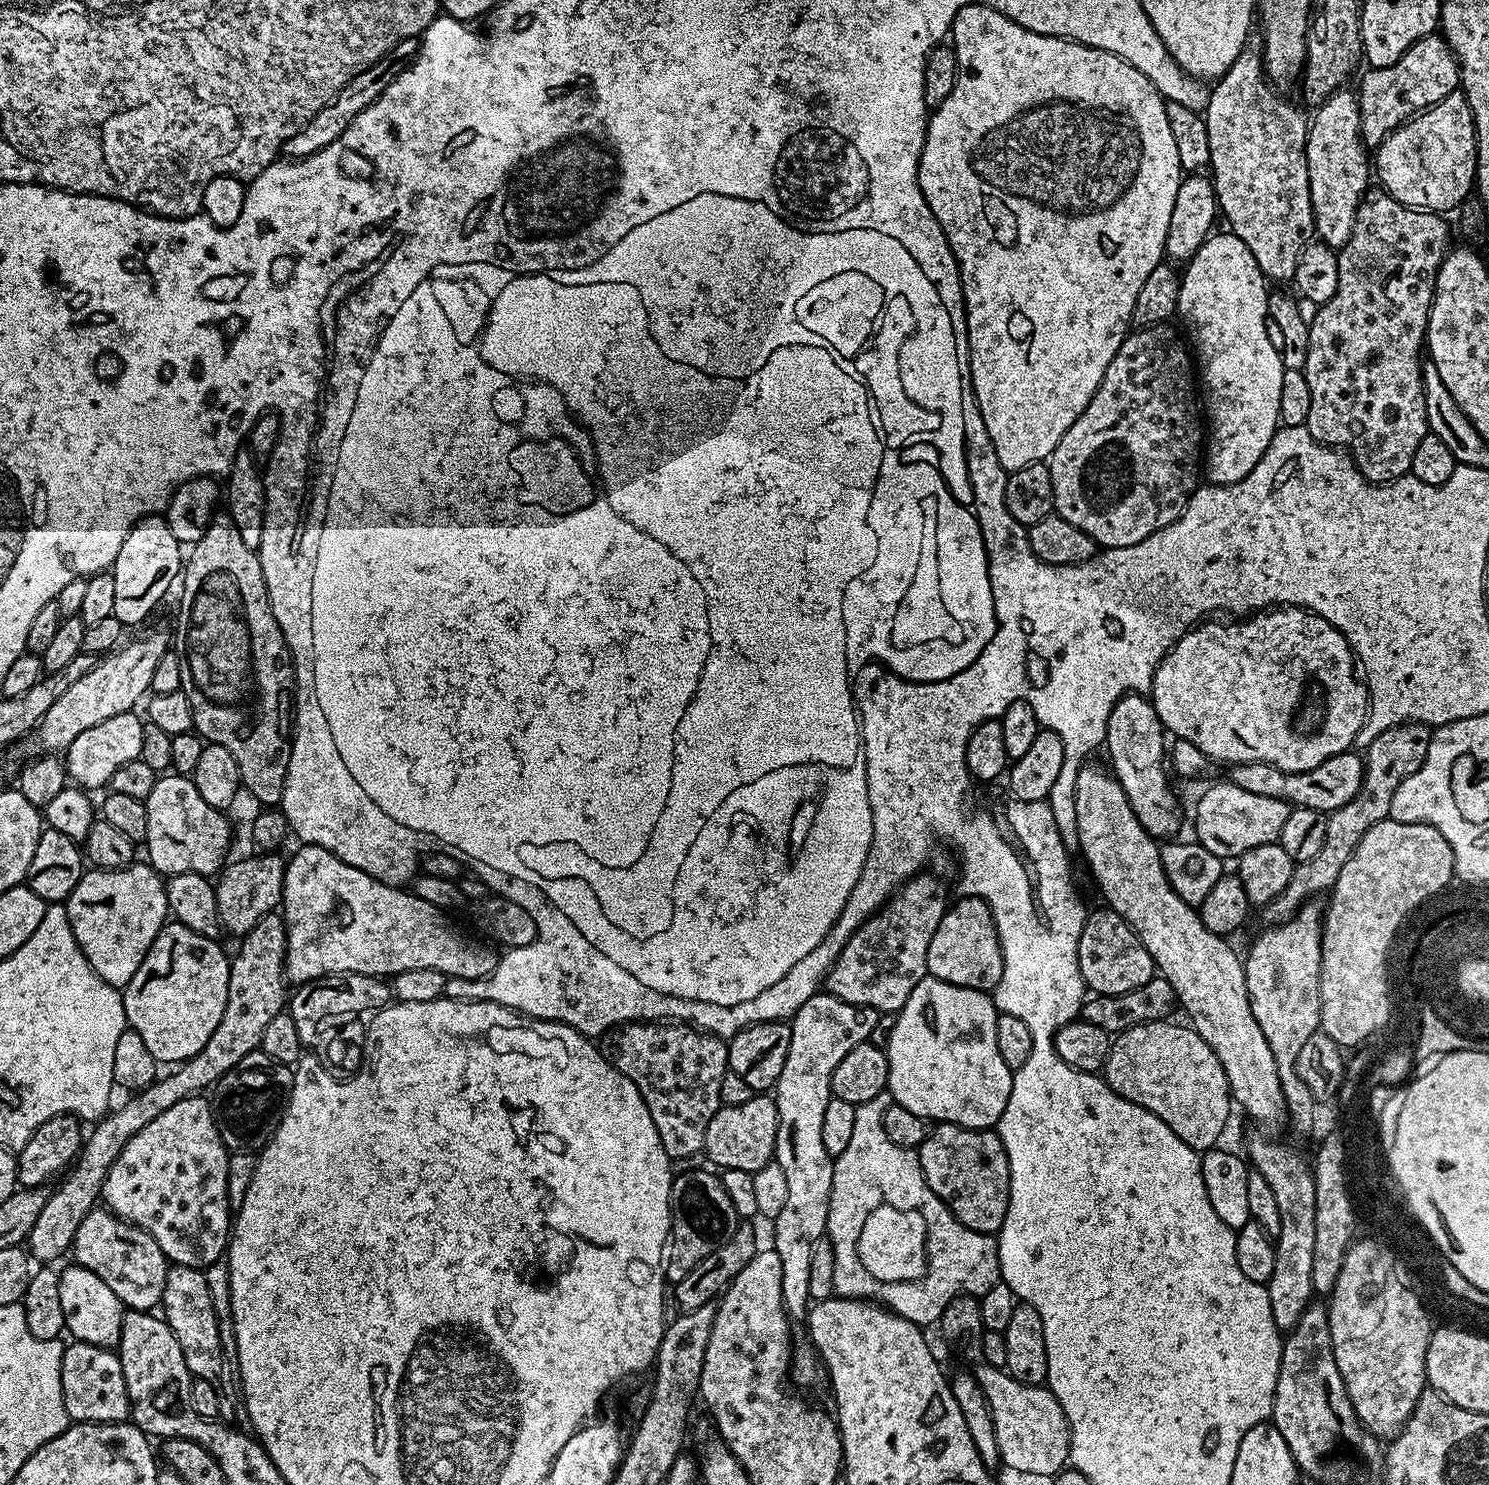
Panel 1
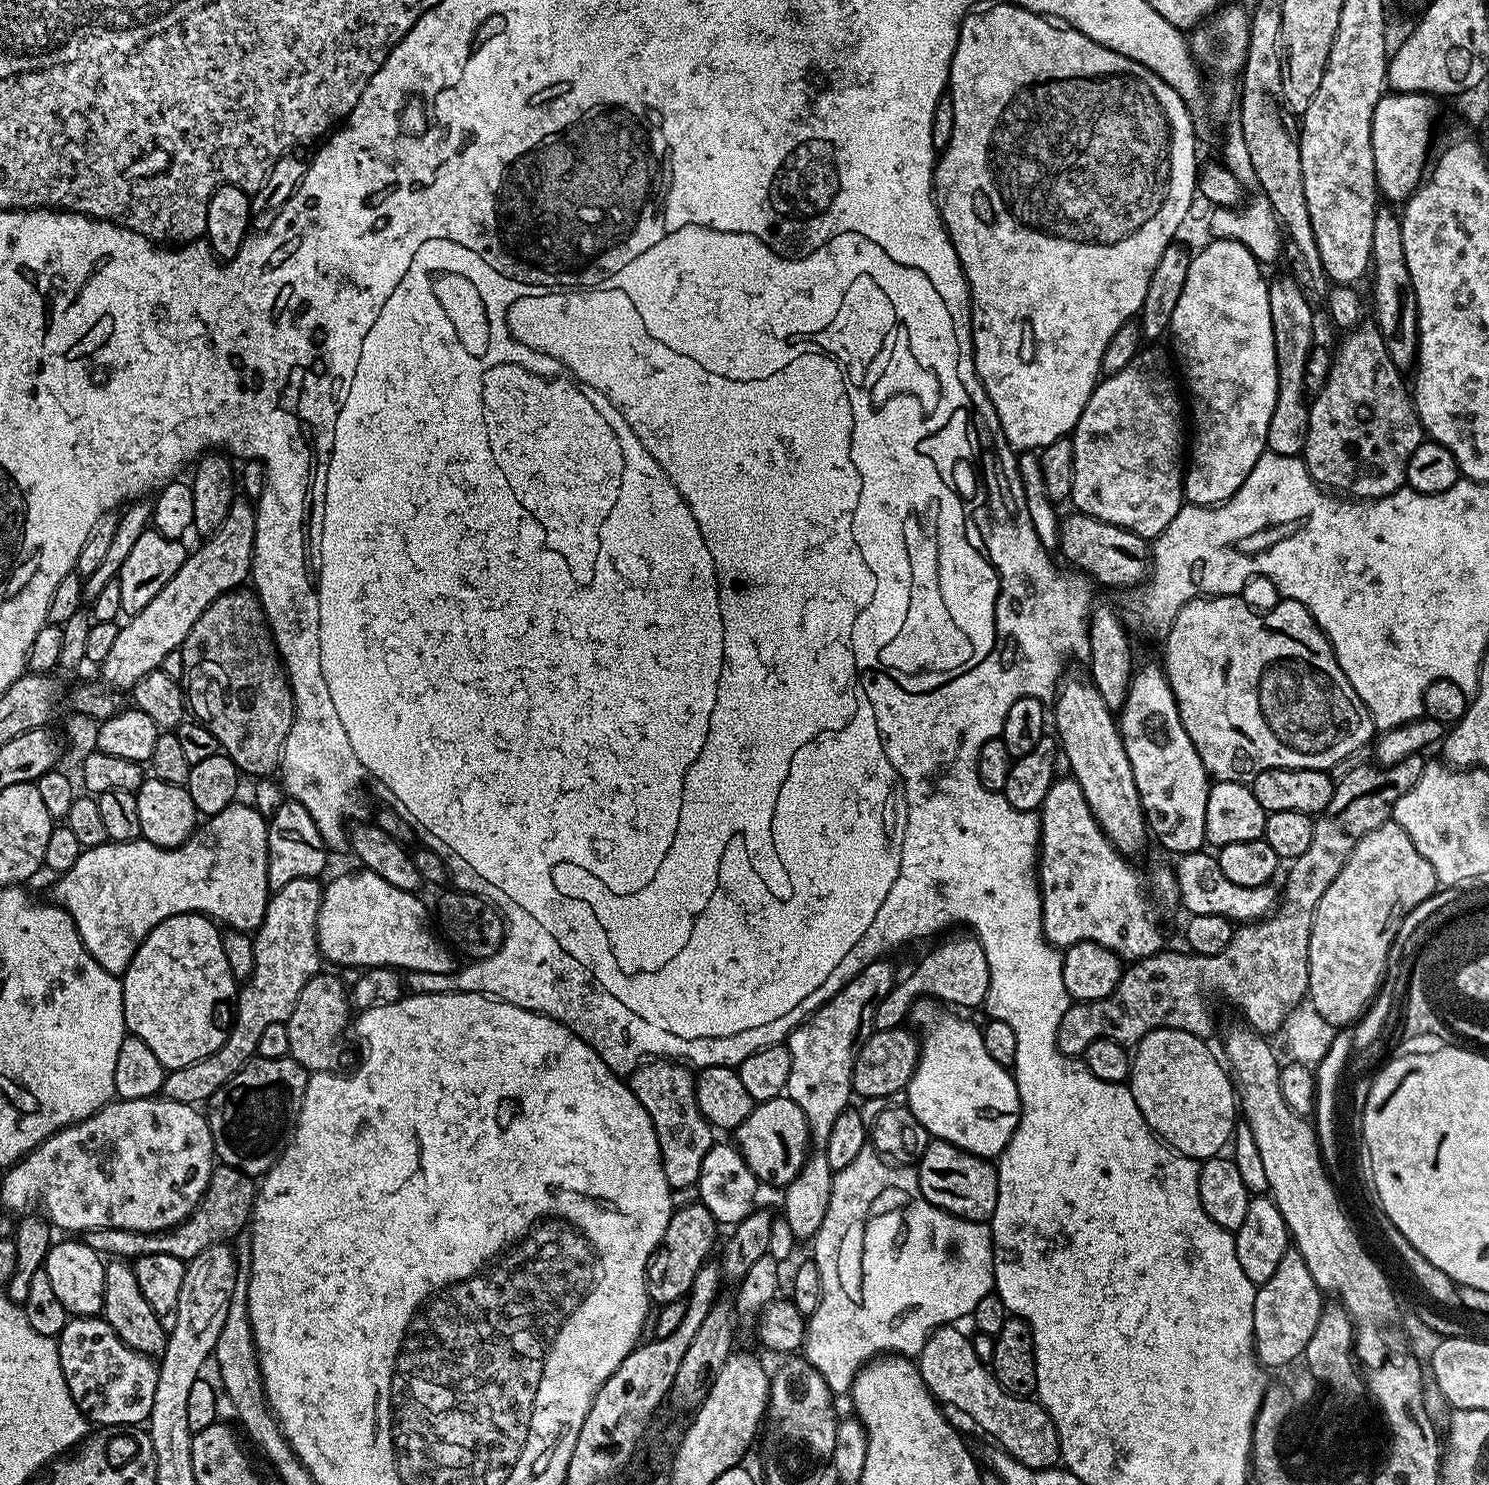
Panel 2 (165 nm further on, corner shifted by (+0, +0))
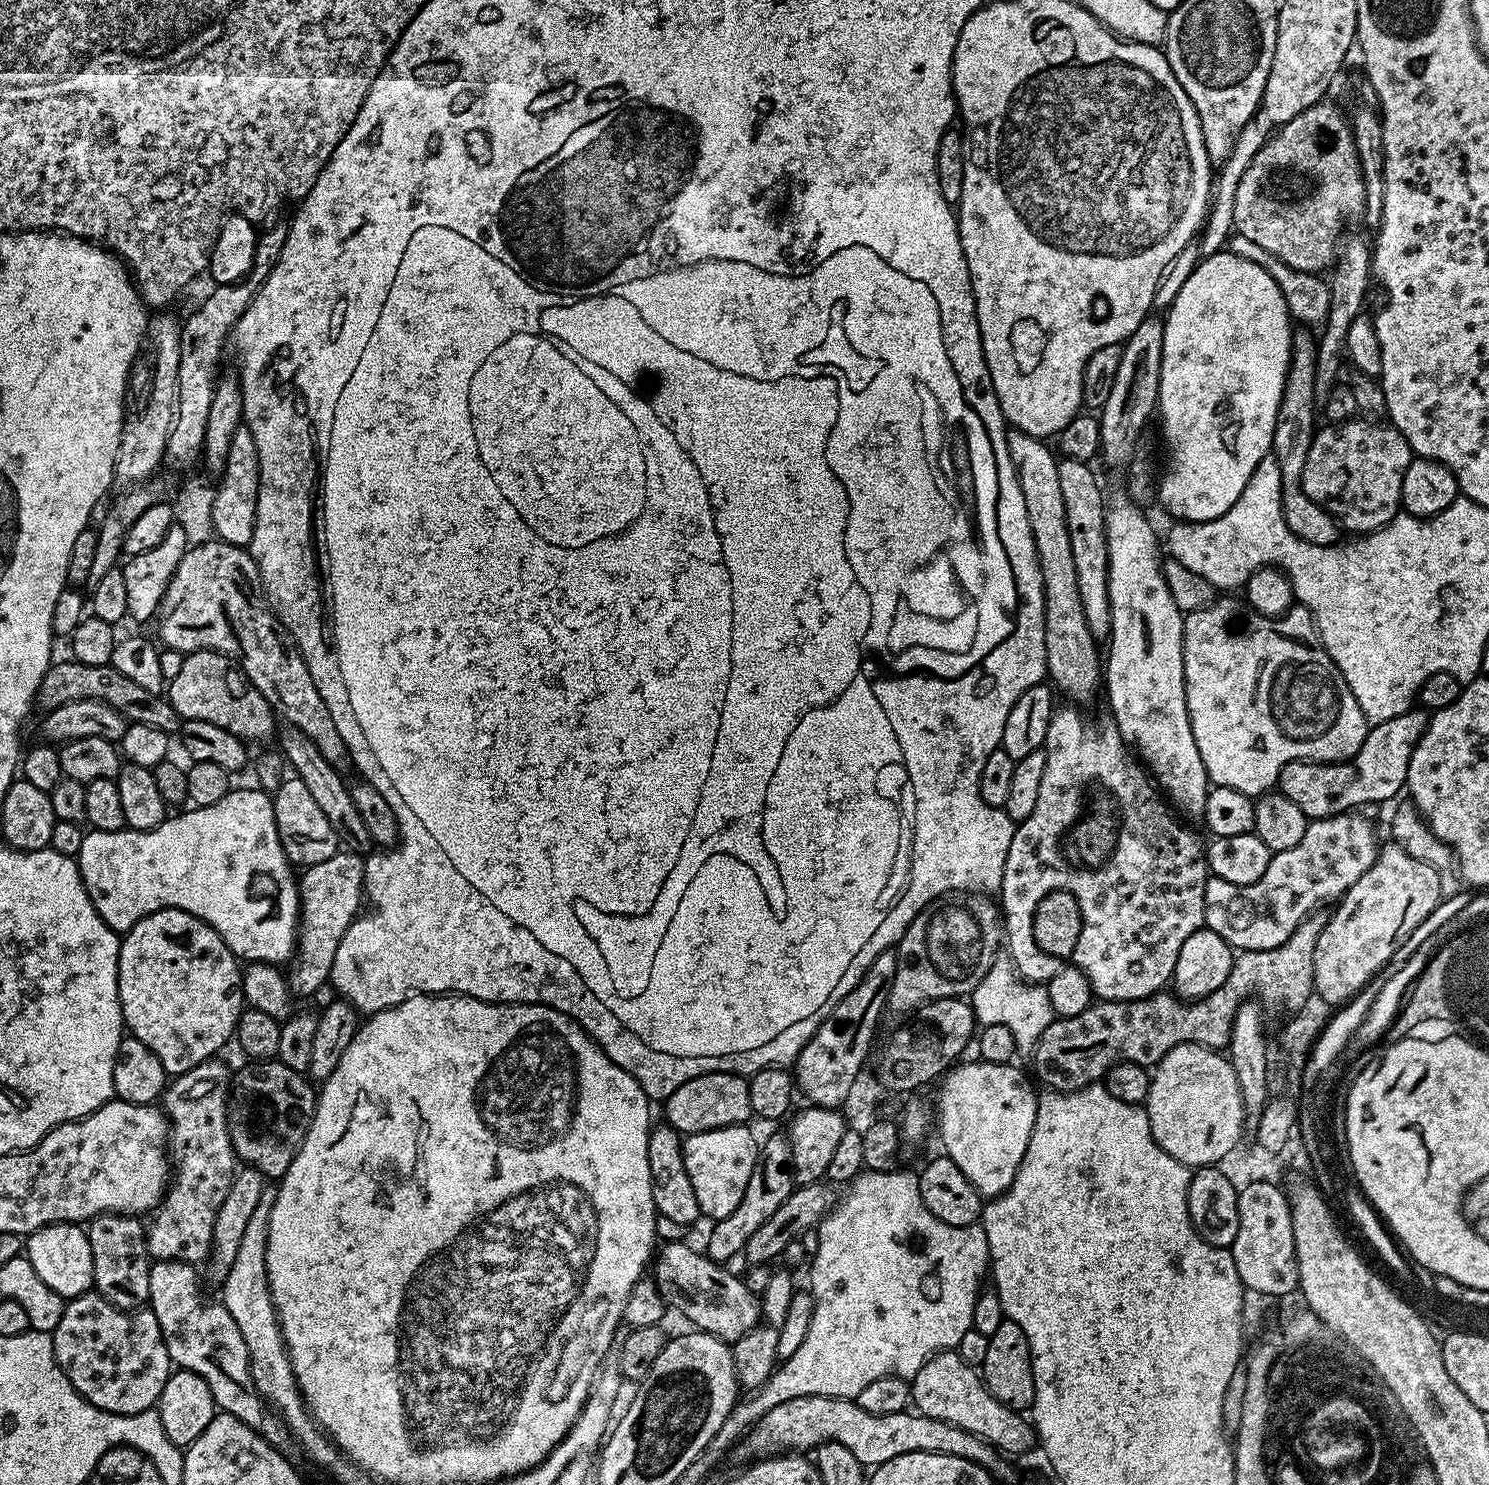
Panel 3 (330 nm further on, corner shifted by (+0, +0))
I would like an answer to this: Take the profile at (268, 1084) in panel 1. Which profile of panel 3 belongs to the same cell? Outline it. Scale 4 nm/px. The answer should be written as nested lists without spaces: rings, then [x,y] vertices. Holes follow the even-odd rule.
[[[256,1062],[252,1068],[244,1068],[234,1080],[228,1105],[228,1129],[232,1145],[236,1151],[237,1161],[249,1168],[257,1168],[266,1178],[279,1178],[290,1170],[290,1162],[298,1154],[302,1142],[306,1138],[308,1128],[316,1113],[317,1089],[310,1083],[309,1077],[302,1072],[290,1070],[290,1066],[279,1062]]]

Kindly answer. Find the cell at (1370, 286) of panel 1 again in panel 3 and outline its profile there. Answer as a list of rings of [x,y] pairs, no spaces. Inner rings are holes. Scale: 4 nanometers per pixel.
[[[1349,418],[1328,422],[1313,435],[1300,486],[1306,498],[1336,519],[1345,533],[1367,534],[1388,524],[1401,511],[1402,478],[1414,453],[1406,438],[1388,422]]]

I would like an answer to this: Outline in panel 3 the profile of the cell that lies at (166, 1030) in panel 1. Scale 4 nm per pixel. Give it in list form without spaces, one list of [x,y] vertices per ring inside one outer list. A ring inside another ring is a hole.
[[[163,908],[146,918],[142,918],[129,932],[123,933],[120,942],[120,965],[118,966],[118,990],[120,991],[120,1005],[124,1015],[125,1029],[136,1039],[141,1040],[154,1054],[158,1054],[158,1062],[162,1062],[165,1073],[173,1077],[181,1076],[189,1072],[194,1066],[198,1066],[204,1060],[211,1060],[217,1055],[216,1052],[227,1040],[233,1039],[236,1024],[240,1021],[240,1014],[245,1007],[244,992],[240,988],[242,975],[241,961],[228,949],[226,942],[219,936],[205,920],[199,920],[194,914],[183,912],[177,908]]]

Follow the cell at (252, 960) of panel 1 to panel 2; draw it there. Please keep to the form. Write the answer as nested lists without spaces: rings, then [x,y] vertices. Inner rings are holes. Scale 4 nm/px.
[[[294,878],[294,882],[282,886],[282,890],[269,895],[266,914],[252,936],[254,970],[250,974],[250,978],[239,985],[234,1005],[232,1029],[228,1032],[226,1042],[222,1042],[222,1046],[218,1046],[218,1050],[214,1050],[214,1054],[202,1058],[197,1064],[171,1069],[164,1077],[162,1089],[163,1095],[167,1099],[193,1106],[203,1105],[227,1080],[234,1078],[234,1074],[238,1070],[242,1070],[242,1066],[246,1066],[249,1060],[256,1056],[258,1042],[273,1022],[288,1021],[298,1002],[298,994],[302,994],[302,986],[306,986],[306,982],[310,982],[310,978],[314,978],[321,971],[322,957],[318,946],[316,923],[318,922],[318,910],[322,906],[323,893],[324,889],[319,879]]]

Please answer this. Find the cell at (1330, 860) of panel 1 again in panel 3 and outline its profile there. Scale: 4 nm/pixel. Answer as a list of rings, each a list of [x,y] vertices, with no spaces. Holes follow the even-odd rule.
[[[1327,911],[1310,912],[1294,934],[1280,946],[1274,946],[1274,950],[1240,952],[1232,961],[1230,978],[1214,994],[1200,1000],[1189,1002],[1161,990],[1141,1000],[1092,1002],[1074,1017],[1053,1018],[1050,1026],[1042,1030],[1034,1049],[1035,1079],[1054,1092],[1077,1092],[1103,1081],[1104,1075],[1124,1060],[1155,1066],[1179,1044],[1227,1049],[1236,1008],[1249,998],[1255,998],[1268,1010],[1285,1008],[1286,1013],[1295,1013],[1314,993],[1314,946],[1318,946],[1318,934],[1322,934],[1328,918]]]

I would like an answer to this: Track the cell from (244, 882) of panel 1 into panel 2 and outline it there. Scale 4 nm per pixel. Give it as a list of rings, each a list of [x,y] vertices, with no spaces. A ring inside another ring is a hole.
[[[285,799],[282,806],[272,813],[268,820],[268,887],[272,892],[282,890],[282,886],[287,886],[294,882],[294,878],[316,878],[320,871],[328,864],[329,849],[324,843],[322,834],[318,834],[318,826],[314,826],[314,818],[310,818],[310,813],[306,811],[306,806],[302,806],[297,800]]]

